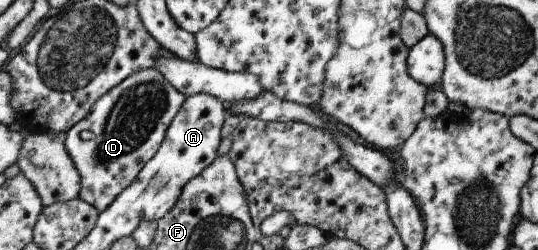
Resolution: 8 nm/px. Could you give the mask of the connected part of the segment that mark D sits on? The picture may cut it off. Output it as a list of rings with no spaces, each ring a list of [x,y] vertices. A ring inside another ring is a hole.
[[[154,68],[127,75],[99,97],[88,115],[74,123],[62,136],[66,153],[80,176],[77,198],[95,207],[98,213],[104,211],[158,151],[165,131],[184,99],[186,97]]]

